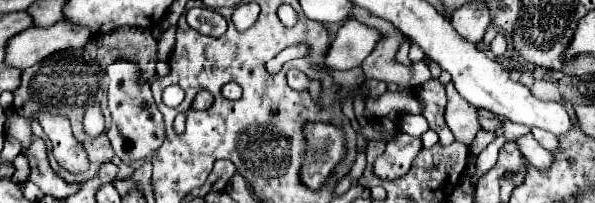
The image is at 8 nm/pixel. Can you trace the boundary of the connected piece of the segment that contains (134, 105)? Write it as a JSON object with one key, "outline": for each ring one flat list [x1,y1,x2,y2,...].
{"outline":[[118,60,112,62,108,66,108,78,110,78,110,86,108,86,108,108,112,114,112,124,108,128,108,138,110,144,116,152,116,156,126,162,132,164,134,160,142,160,142,158,150,158,166,140,166,126,162,120,162,112,158,110,152,92,150,92,150,84,148,82,140,82,140,74,138,74,138,66]]}

